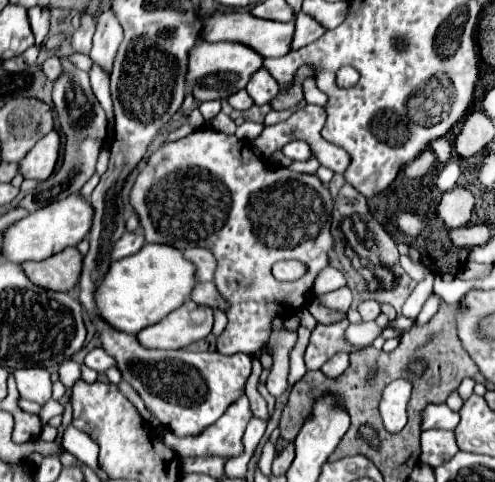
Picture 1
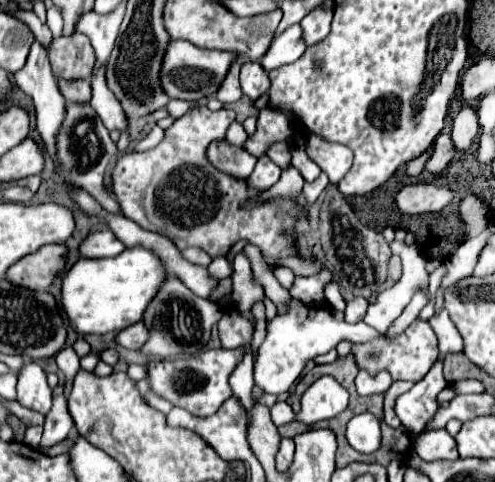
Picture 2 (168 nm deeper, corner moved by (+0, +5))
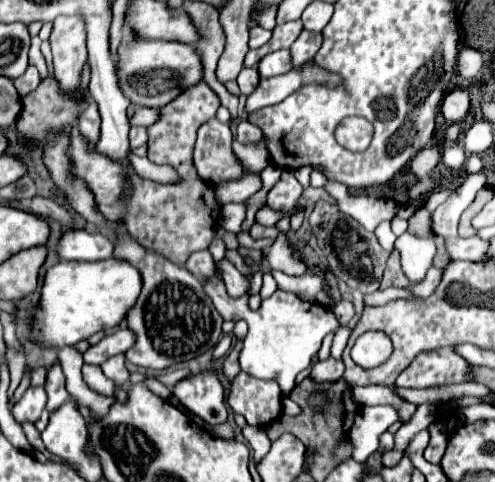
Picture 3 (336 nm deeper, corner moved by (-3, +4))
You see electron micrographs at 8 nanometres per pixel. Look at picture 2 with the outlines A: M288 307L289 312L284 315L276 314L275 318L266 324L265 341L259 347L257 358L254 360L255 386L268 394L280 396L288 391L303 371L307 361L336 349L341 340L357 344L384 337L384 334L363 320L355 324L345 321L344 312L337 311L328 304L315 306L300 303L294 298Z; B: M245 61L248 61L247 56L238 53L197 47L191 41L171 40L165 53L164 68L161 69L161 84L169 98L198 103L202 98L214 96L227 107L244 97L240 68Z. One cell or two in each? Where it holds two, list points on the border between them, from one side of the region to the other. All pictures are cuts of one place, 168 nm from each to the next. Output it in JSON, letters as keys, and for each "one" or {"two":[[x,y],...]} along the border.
{"A":"one","B":{"two":[[238,54],[235,62],[228,70],[227,76],[217,89],[215,96]]}}

